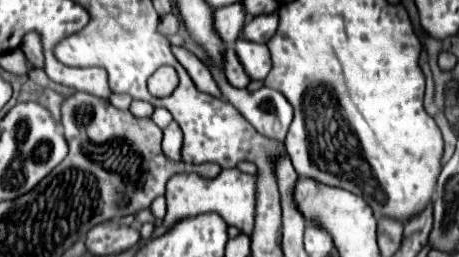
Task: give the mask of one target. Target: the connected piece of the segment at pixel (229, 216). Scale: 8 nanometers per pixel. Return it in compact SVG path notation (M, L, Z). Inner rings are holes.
M225 168L219 176L207 180L199 174L177 174L171 176L171 182L167 182L167 216L163 224L155 230L153 238L161 236L169 226L173 226L177 220L203 214L203 212L217 212L229 226L239 228L245 234L253 232L255 226L255 176L239 172L237 168Z

